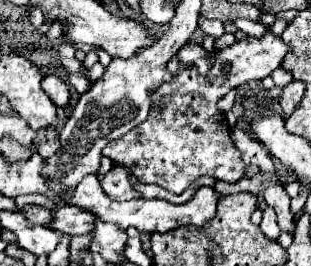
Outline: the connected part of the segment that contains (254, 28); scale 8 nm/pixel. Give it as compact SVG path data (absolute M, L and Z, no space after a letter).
M239 19L239 21L233 21L233 25L243 31L245 35L251 35L251 37L261 37L267 29L259 23L253 23L253 21L245 21L245 19Z

